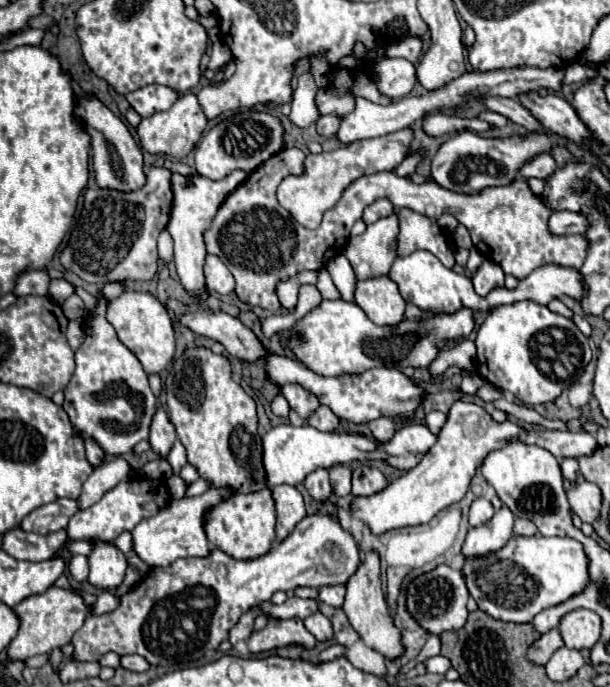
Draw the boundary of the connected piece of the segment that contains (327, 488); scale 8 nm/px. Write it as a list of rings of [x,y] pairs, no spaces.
[[[315,470],[305,478],[305,488],[315,500],[329,500],[333,496],[331,484],[329,484],[329,472],[327,470]]]

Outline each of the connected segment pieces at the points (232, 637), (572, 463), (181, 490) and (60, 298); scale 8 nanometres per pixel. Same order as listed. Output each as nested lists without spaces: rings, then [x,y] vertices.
[[[249,610],[247,614],[243,614],[241,618],[239,618],[239,622],[231,628],[231,632],[229,632],[229,642],[235,646],[239,640],[247,640],[249,636],[251,636],[251,632],[253,632],[253,620],[255,620],[255,616],[259,616],[259,614],[263,614],[261,610]]]
[[[573,458],[561,460],[561,470],[563,470],[563,476],[569,482],[577,482],[577,478],[579,478],[579,464],[577,464],[577,460],[573,460]]]
[[[169,476],[169,478],[165,480],[165,484],[167,484],[167,490],[169,490],[171,498],[183,498],[183,496],[185,496],[187,484],[185,484],[179,476]]]
[[[65,278],[51,280],[51,284],[49,284],[49,298],[51,300],[55,300],[57,304],[63,304],[71,294],[75,294],[75,286],[71,282],[67,282]]]

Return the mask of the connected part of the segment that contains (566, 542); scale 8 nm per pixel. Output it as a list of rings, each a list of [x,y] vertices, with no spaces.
[[[513,536],[499,552],[487,558],[467,558],[463,574],[469,594],[483,612],[503,622],[525,624],[541,610],[567,602],[587,588],[587,554],[583,552],[583,544],[573,538]]]

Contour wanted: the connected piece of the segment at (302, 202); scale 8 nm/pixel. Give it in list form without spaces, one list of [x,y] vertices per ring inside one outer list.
[[[399,130],[387,136],[361,140],[349,146],[343,146],[333,152],[321,152],[321,154],[307,154],[305,160],[305,174],[303,176],[287,176],[277,190],[279,204],[289,210],[289,214],[305,228],[317,228],[321,224],[321,216],[325,210],[333,208],[337,200],[341,198],[343,190],[357,180],[363,174],[375,174],[383,170],[395,170],[403,158],[407,156],[407,148],[411,144],[411,130]]]

